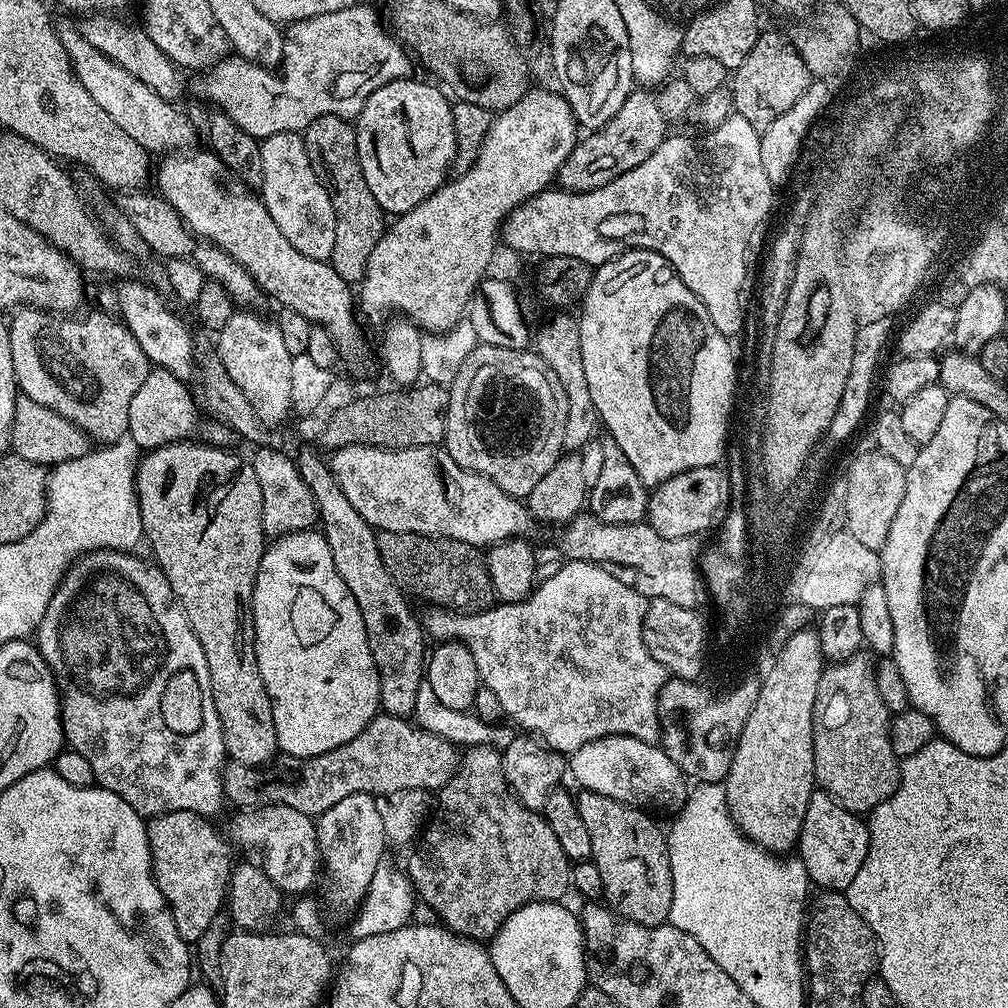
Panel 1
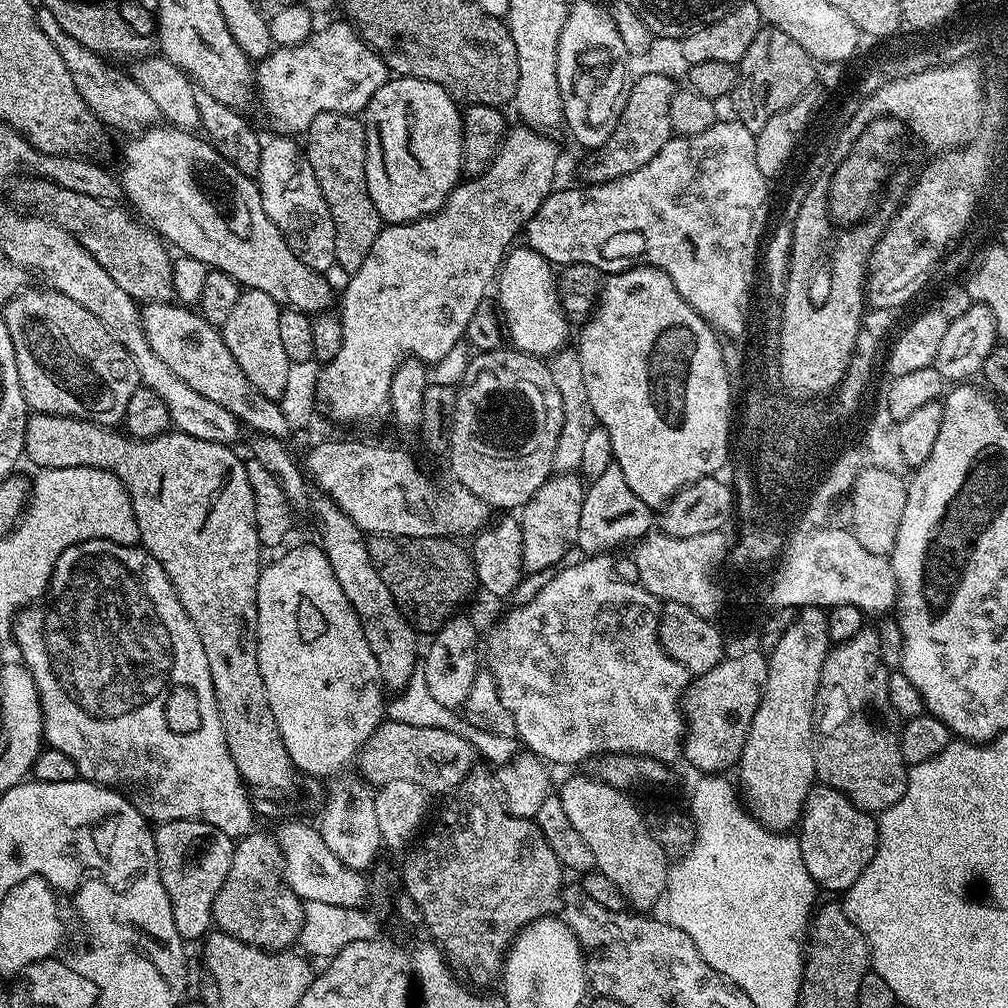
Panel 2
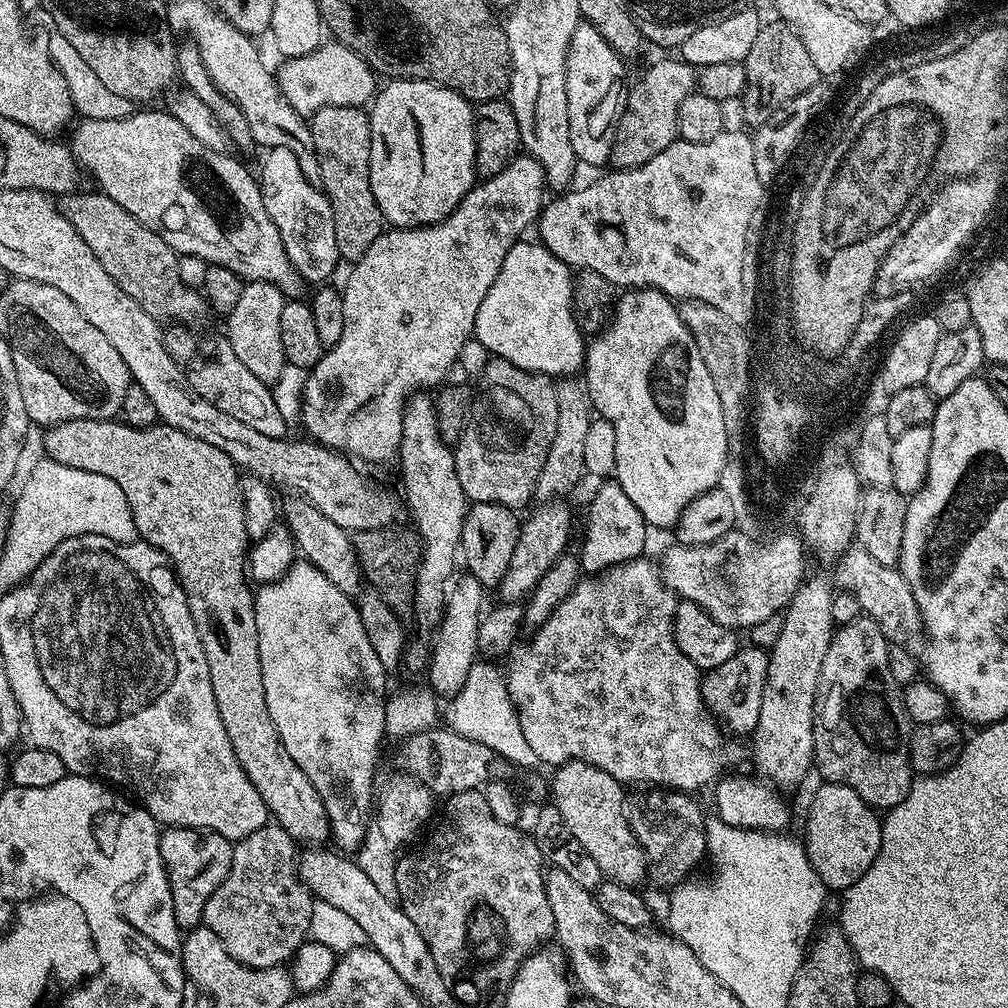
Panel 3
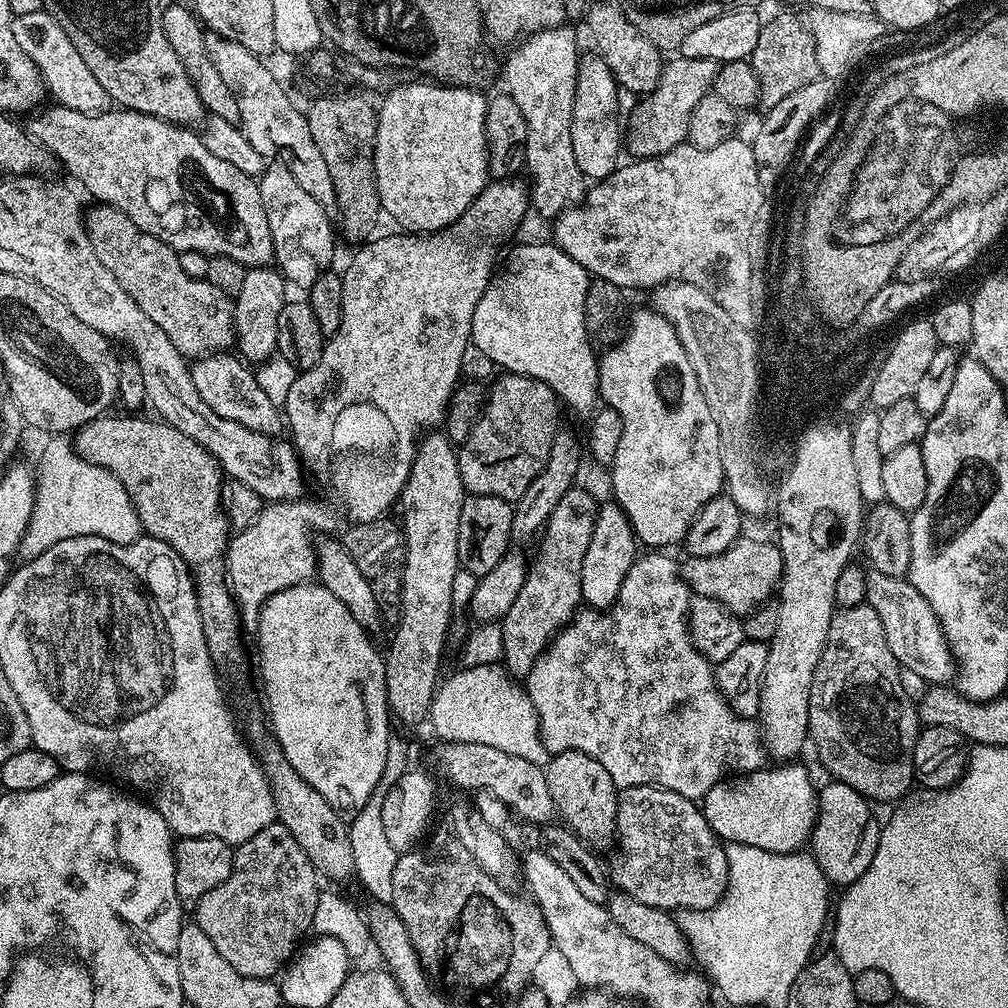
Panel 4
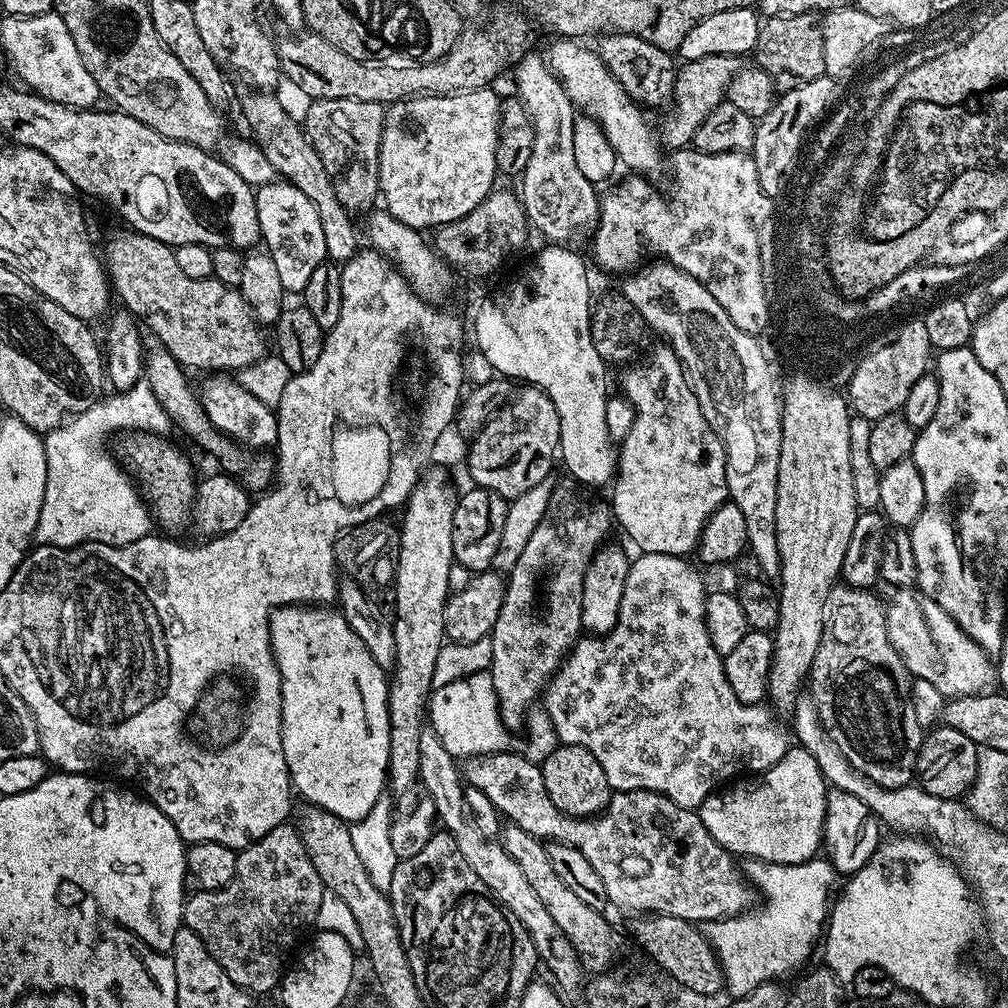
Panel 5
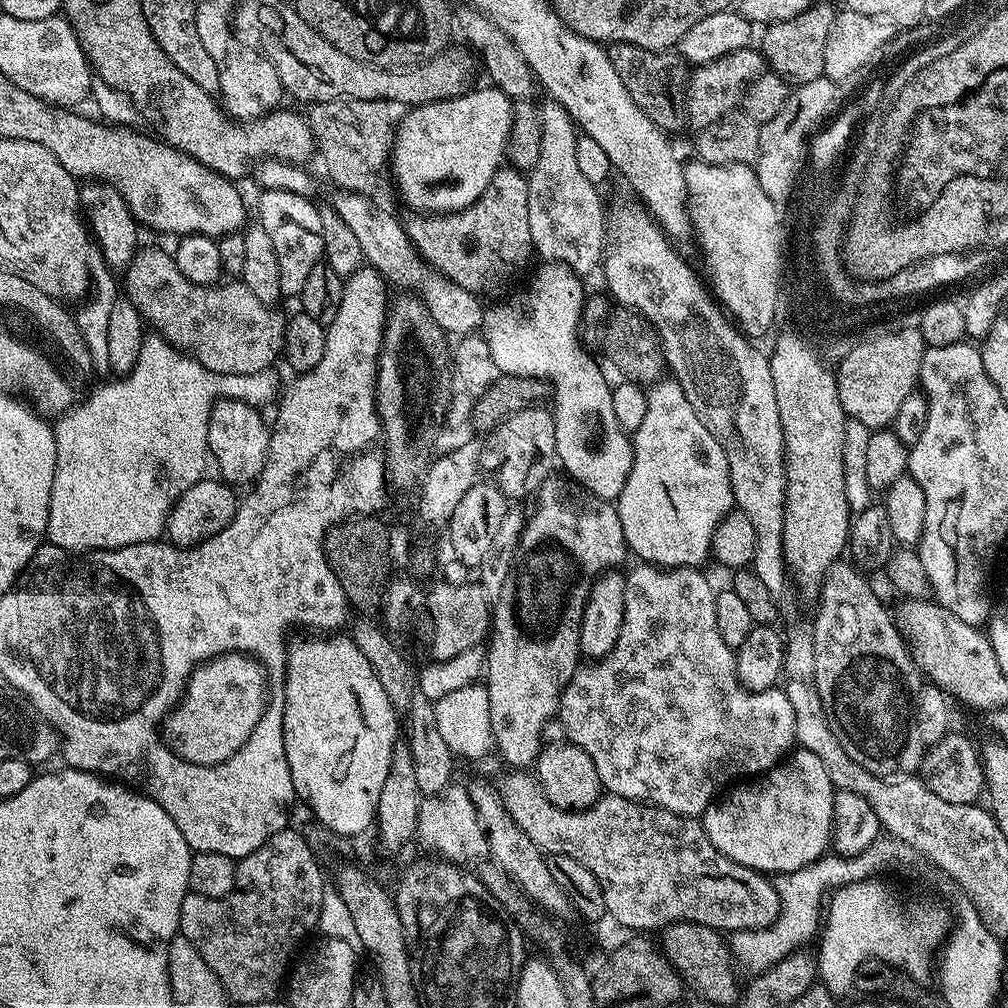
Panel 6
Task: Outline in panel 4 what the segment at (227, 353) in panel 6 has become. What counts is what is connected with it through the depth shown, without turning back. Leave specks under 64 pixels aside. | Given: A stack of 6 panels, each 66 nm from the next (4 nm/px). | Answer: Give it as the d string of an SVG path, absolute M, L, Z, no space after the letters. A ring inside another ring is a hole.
M97 203L96 208L87 209L84 216L84 230L90 238L90 246L94 246L94 254L98 254L98 262L118 278L118 286L138 302L142 314L151 318L162 330L166 330L166 338L174 342L174 346L185 358L212 356L215 352L228 352L236 342L236 323L234 322L233 297L226 295L218 286L210 286L208 280L190 278L186 270L182 270L182 262L176 249L162 242L154 234L134 226L122 210L109 204Z

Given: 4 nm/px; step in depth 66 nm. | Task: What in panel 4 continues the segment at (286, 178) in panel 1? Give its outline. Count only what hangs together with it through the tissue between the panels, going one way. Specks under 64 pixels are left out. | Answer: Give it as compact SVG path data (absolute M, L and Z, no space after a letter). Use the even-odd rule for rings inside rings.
M269 163L258 178L258 183L262 194L262 206L266 210L266 222L270 226L275 267L291 287L293 284L300 290L306 290L314 282L318 282L318 278L323 272L329 271L333 267L332 255L336 252L336 238L332 234L332 228L334 232L333 221L328 219L322 206L318 206L318 202L314 202L314 198L310 198L310 194L306 194L306 190L302 190L302 186L298 186L294 174L290 174L287 163Z

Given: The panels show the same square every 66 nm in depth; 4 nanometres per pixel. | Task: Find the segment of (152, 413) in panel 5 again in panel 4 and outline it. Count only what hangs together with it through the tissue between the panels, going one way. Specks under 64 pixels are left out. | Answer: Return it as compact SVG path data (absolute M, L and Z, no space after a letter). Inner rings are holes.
M52 438L40 456L40 472L35 473L36 501L20 543L19 555L33 560L54 542L79 536L97 536L115 544L129 544L142 535L140 519L118 478L102 466L86 462L67 439Z

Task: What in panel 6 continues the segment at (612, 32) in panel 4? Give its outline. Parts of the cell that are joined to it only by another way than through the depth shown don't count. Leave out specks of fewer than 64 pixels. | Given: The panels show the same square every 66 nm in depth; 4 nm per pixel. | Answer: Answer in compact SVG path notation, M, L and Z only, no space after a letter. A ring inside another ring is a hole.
M623 42L617 43L613 48L616 49L611 49L610 55L614 70L618 70L618 78L622 78L622 86L630 90L630 98L634 98L637 106L664 132L675 134L686 128L690 75L688 61L672 50L656 52Z

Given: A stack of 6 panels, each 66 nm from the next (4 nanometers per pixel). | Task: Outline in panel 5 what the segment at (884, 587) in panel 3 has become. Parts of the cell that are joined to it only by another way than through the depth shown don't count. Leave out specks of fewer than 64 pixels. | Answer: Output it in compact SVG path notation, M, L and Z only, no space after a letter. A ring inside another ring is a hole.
M889 587L887 591L882 596L886 630L894 650L898 650L908 668L909 677L926 679L945 698L982 696L997 687L998 668L993 657L967 636L938 602L915 587Z

